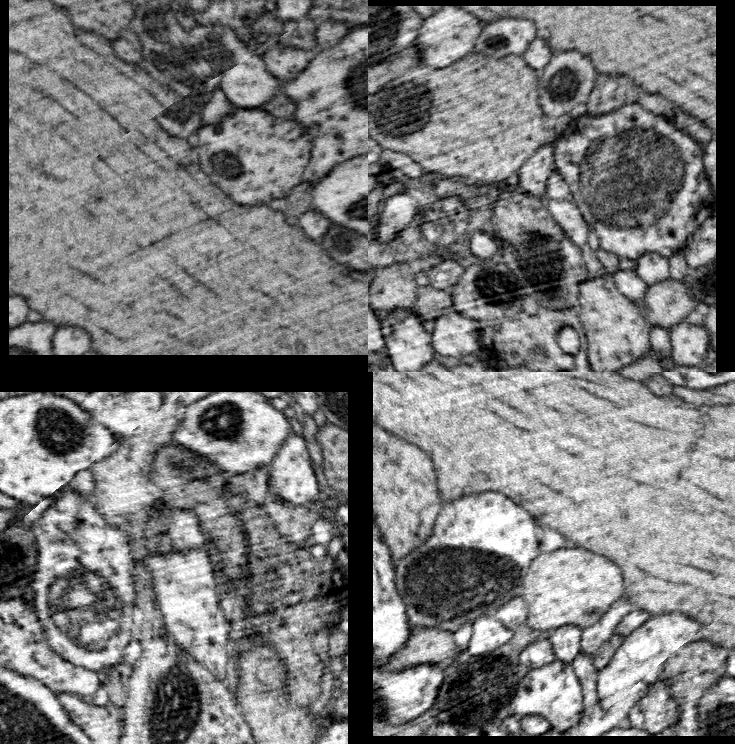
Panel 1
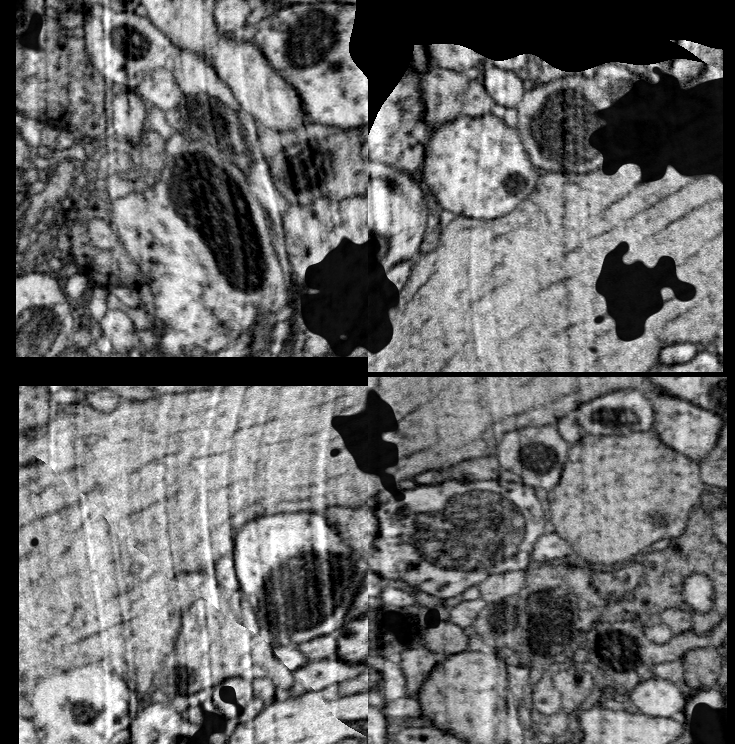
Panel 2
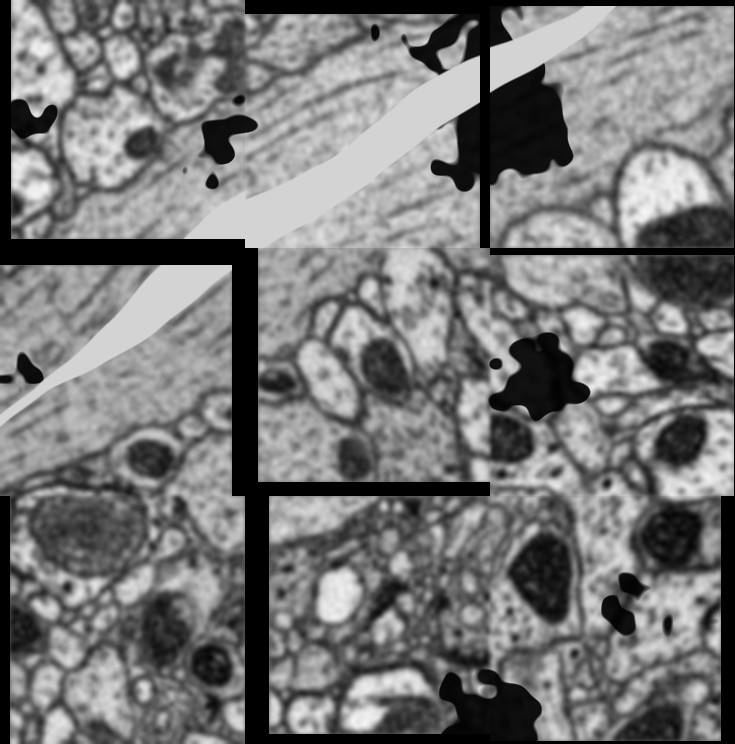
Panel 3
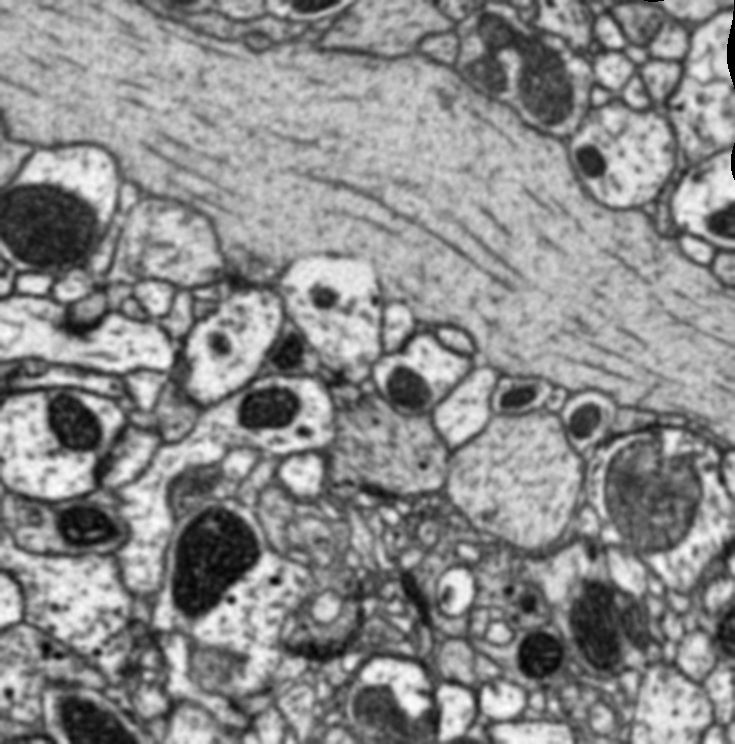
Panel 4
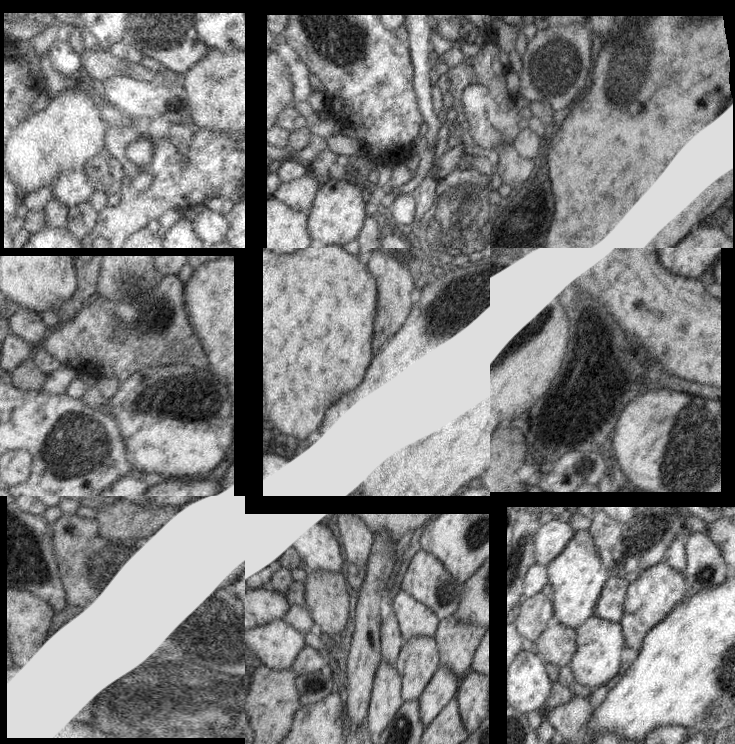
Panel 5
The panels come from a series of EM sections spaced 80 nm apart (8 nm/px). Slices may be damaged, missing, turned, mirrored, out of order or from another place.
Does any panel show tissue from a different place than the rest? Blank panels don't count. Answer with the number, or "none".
5

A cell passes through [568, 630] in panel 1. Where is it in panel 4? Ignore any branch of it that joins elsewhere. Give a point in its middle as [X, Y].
[153, 296]

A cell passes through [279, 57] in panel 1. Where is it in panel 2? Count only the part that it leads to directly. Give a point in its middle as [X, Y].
[444, 89]

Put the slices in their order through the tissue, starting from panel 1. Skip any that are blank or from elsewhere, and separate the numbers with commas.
1, 3, 4, 2

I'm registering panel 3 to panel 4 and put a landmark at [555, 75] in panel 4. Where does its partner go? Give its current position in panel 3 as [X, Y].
[180, 69]

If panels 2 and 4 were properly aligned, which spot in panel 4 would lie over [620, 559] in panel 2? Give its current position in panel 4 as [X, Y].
[524, 552]

